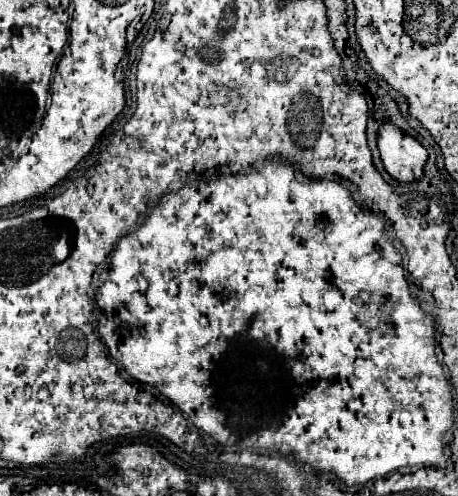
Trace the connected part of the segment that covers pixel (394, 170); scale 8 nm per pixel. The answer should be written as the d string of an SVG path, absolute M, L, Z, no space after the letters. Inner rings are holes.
M383 122L379 126L377 144L385 170L399 182L413 182L423 176L427 150L409 134L401 132L395 124Z

